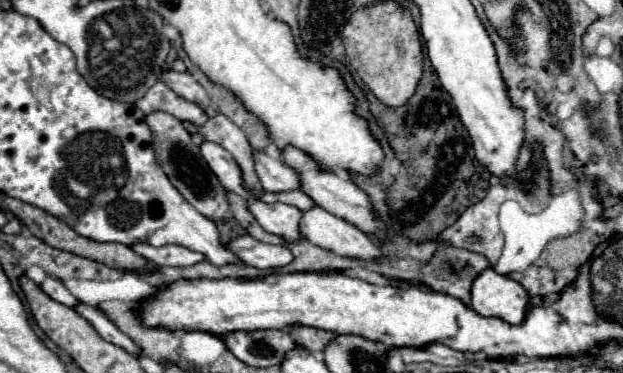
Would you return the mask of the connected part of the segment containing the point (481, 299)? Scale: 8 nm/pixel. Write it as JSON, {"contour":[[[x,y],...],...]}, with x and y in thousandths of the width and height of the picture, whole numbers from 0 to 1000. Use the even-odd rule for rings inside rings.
{"contour":[[[780,718],[774,724],[761,756],[758,756],[758,826],[774,842],[774,847],[796,847],[796,853],[806,853],[819,869],[835,869],[844,847],[844,826],[848,826],[848,783],[838,772],[838,761],[831,761],[828,751],[822,751],[819,740],[806,740],[806,735],[796,735],[790,718]]]}

